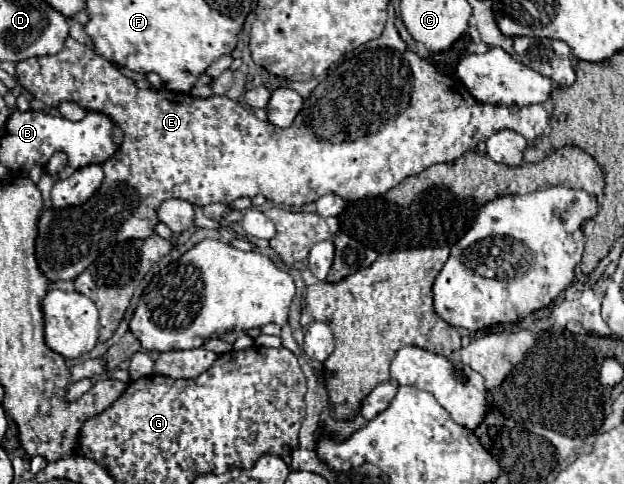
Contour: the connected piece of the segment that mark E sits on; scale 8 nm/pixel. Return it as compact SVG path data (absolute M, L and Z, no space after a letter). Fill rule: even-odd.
M70 36L58 54L26 58L18 62L16 72L16 80L46 106L58 106L62 100L70 100L84 110L102 112L122 128L126 138L116 154L102 164L106 178L90 200L72 208L50 208L40 214L36 260L52 284L74 280L98 258L106 242L150 236L158 222L156 210L168 198L184 198L192 204L208 206L212 202L228 204L240 196L252 198L262 194L274 204L282 202L302 208L332 192L346 202L354 202L366 196L380 196L432 164L452 162L498 130L510 128L526 140L534 140L542 136L550 124L550 114L542 104L524 108L480 104L462 82L440 74L428 60L422 60L414 52L398 52L392 48L362 50L332 68L310 98L304 100L290 128L276 128L270 122L258 120L250 110L232 102L228 96L194 98L170 90L140 90L130 78L122 76L112 62L96 56L86 44Z

